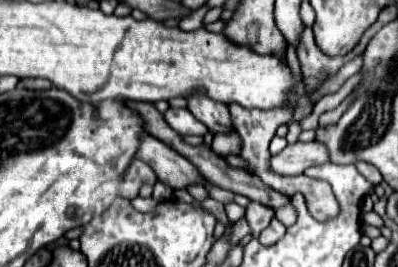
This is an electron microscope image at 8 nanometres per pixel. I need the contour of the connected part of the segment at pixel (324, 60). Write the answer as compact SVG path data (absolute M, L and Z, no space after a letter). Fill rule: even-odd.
M303 26L303 34L299 36L299 50L297 50L297 58L301 62L301 70L303 70L303 76L307 78L307 84L313 86L317 82L317 78L321 74L335 74L343 62L351 60L355 54L359 54L359 50L365 50L365 46L369 44L369 40L375 36L377 32L373 32L373 26L363 34L361 42L357 44L357 48L347 54L347 56L327 56L323 54L317 46L315 46L315 38L311 34L311 28L309 26Z

